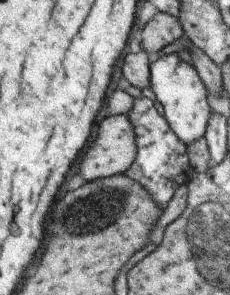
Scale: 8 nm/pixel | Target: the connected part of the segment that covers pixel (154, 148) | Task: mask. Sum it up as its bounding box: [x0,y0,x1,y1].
[124,98,191,209]

